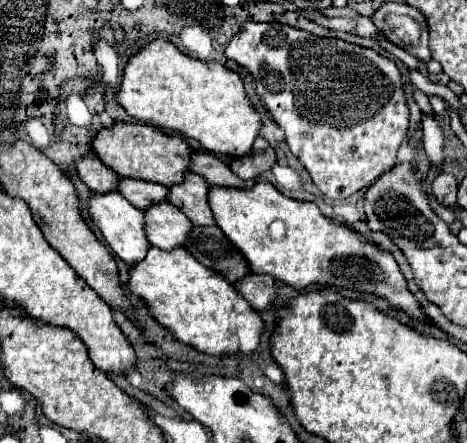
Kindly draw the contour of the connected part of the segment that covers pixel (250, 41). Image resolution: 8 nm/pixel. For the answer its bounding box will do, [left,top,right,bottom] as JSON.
[225,20,409,198]

